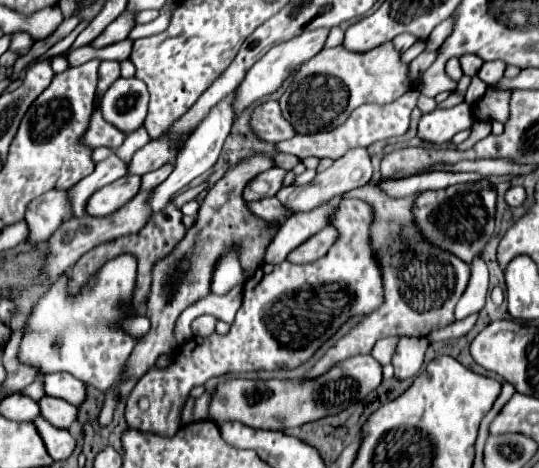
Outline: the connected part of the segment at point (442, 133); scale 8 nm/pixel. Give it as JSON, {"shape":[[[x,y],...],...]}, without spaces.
{"shape":[[[460,103],[452,109],[434,109],[432,113],[422,115],[418,125],[418,137],[434,145],[448,143],[458,131],[472,127],[474,117],[470,109],[472,107],[468,103]]]}

